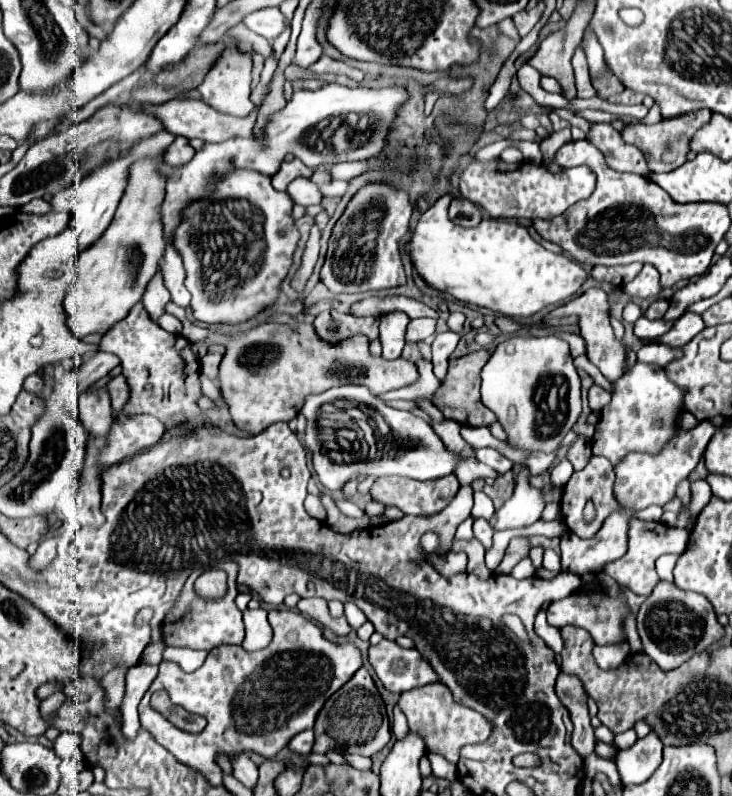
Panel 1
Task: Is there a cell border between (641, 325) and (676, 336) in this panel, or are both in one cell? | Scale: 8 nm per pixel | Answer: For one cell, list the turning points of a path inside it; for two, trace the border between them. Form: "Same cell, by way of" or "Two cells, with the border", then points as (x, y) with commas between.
Two cells, with the border (651, 339), (659, 338), (661, 335), (667, 334), (667, 331), (669, 331), (669, 329), (671, 329), (671, 327), (673, 326), (673, 322)

